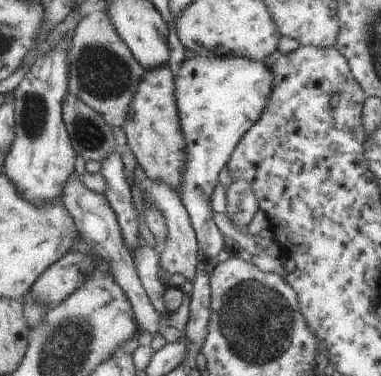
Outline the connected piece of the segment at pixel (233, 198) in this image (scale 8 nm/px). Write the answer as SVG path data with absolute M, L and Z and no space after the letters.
M233 180L226 195L226 214L237 229L246 231L255 219L255 213L259 211L260 205L253 189L247 180Z

